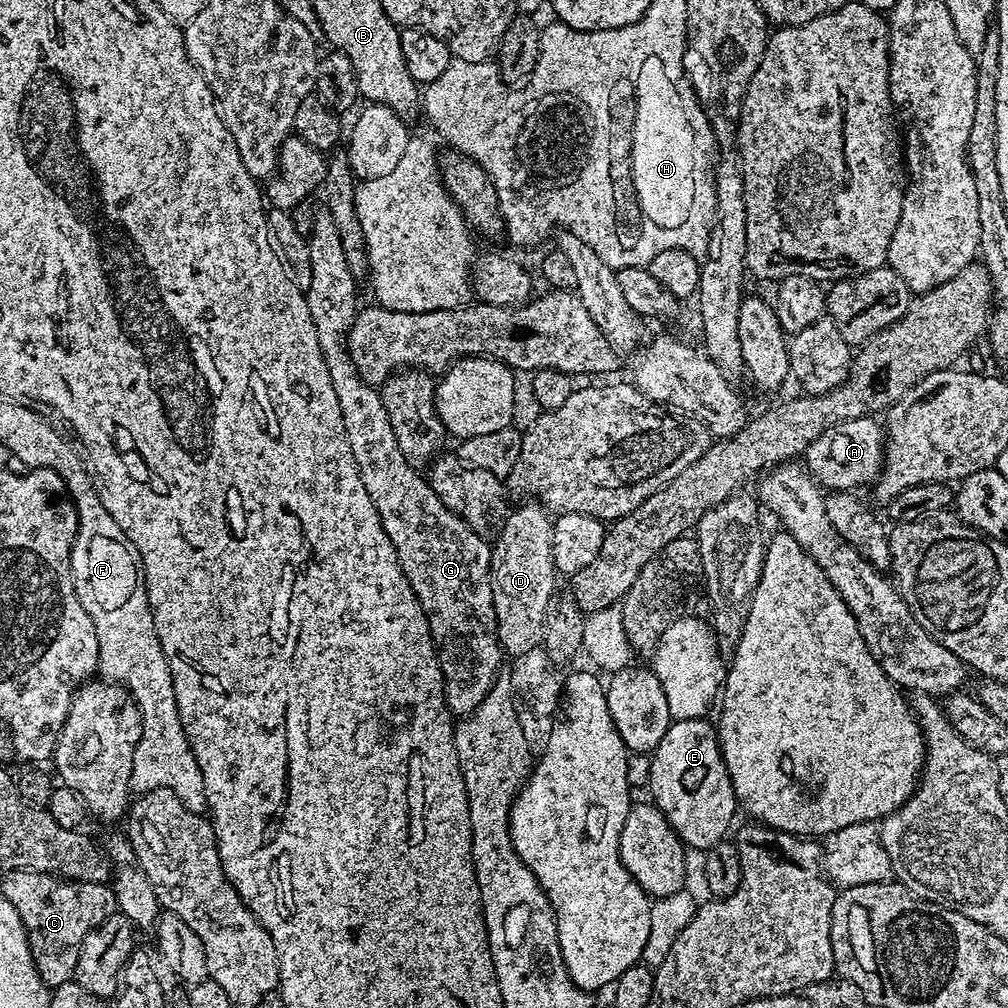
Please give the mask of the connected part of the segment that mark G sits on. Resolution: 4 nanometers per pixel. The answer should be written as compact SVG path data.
M346 344L320 349L334 382L334 394L338 394L354 462L378 510L384 532L398 554L398 562L428 619L432 645L436 647L444 679L448 711L453 717L463 718L486 698L501 671L502 649L496 636L489 541L448 510L429 481L402 458L379 391L357 376Z

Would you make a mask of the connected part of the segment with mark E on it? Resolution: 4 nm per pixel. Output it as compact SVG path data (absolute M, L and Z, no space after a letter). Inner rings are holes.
M707 719L672 720L666 734L651 753L652 765L648 788L651 799L660 808L683 845L689 849L707 850L725 839L733 827L732 815L738 812L738 801L730 774L720 752L720 738Z

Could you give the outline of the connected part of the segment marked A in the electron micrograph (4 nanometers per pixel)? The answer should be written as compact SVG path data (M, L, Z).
M870 416L839 420L810 442L802 453L802 460L805 460L803 463L808 475L821 489L838 492L860 490L863 484L871 485L875 481L884 462L884 432L876 422Z

